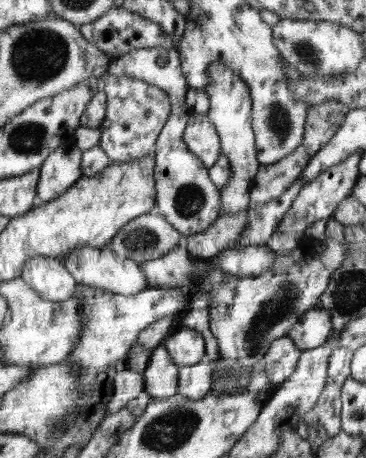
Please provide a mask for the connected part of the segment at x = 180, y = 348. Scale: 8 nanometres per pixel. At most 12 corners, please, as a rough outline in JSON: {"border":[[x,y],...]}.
{"border":[[175,329],[162,345],[179,368],[207,355],[203,335]]}

